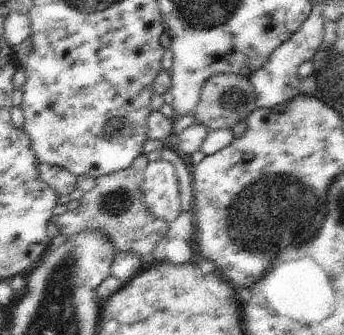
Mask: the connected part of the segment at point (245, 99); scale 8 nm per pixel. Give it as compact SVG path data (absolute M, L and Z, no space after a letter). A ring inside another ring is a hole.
M234 73L216 75L203 88L201 103L196 112L196 122L206 125L212 131L234 129L240 121L247 121L260 108L256 101L259 101L259 96L255 84L248 77ZM228 103L232 103L234 107L226 107Z

